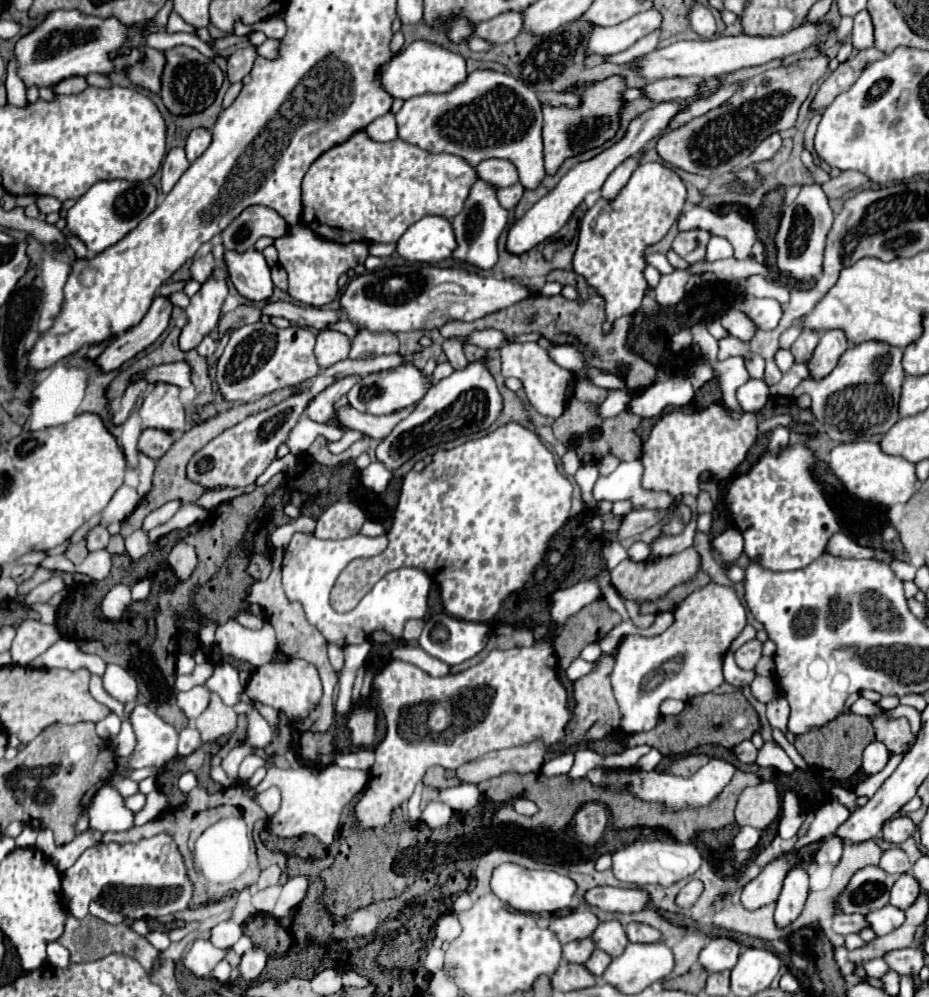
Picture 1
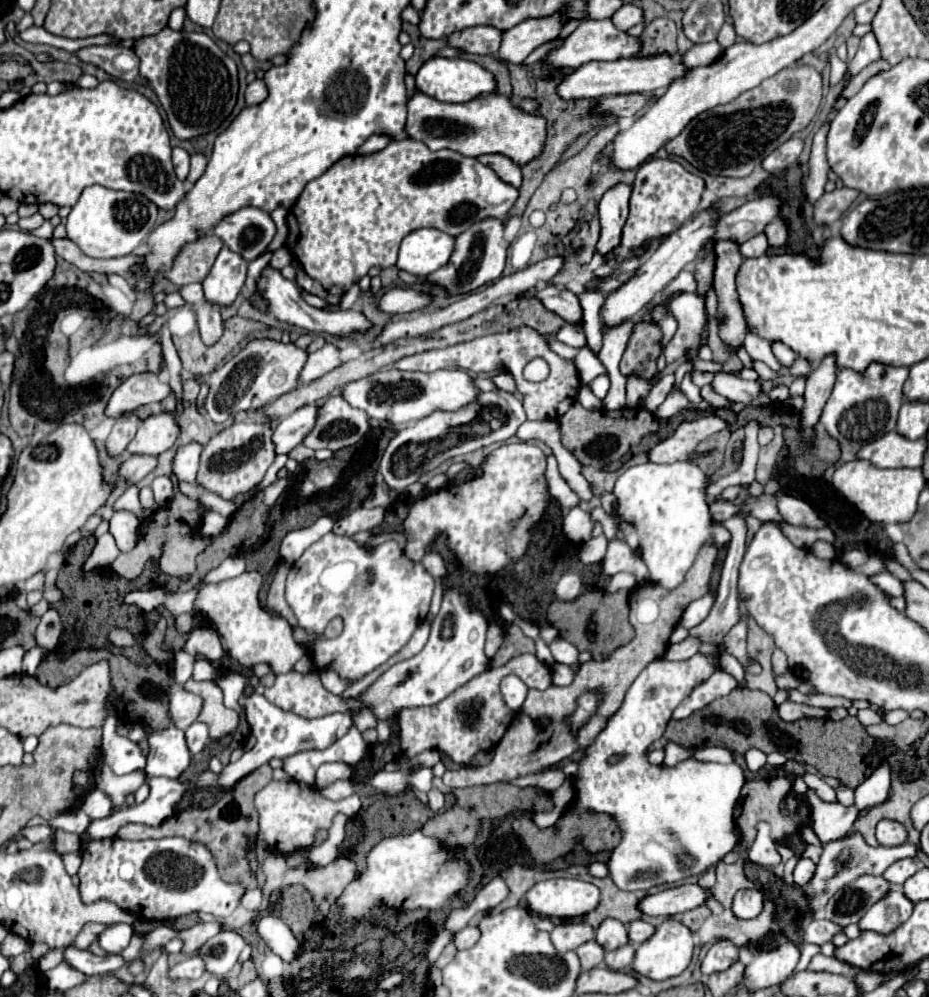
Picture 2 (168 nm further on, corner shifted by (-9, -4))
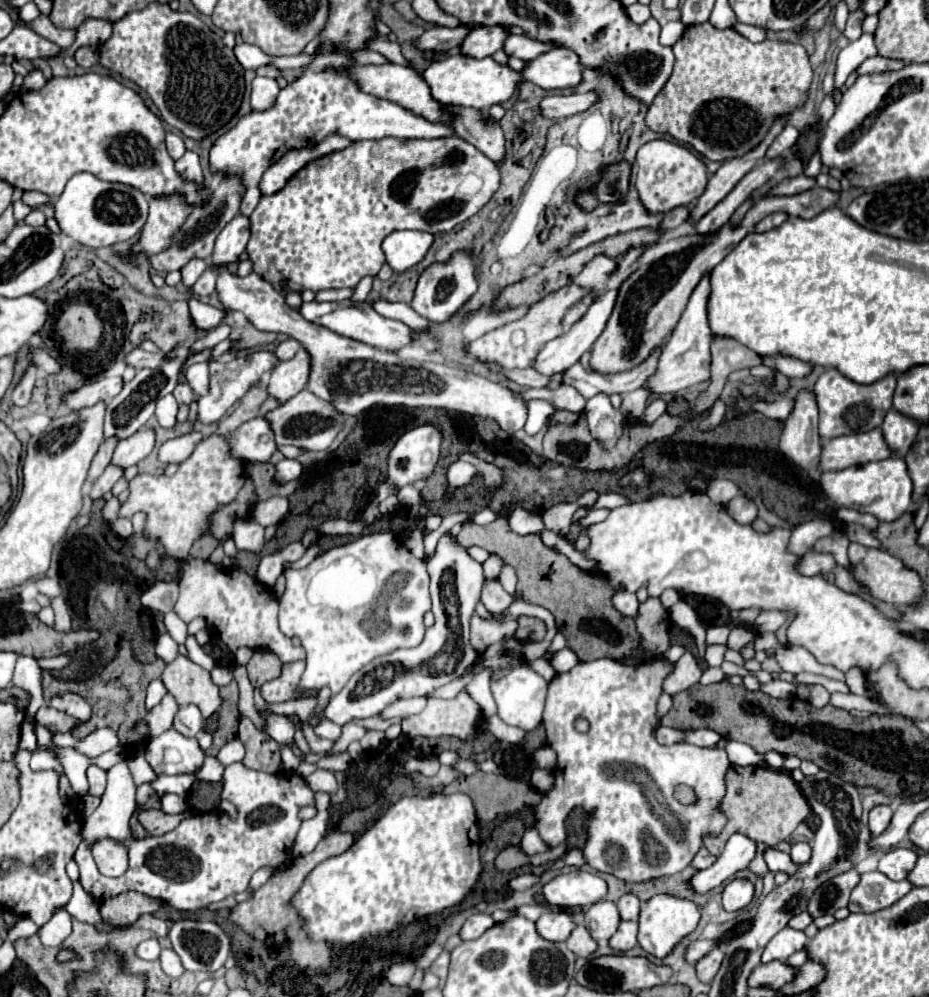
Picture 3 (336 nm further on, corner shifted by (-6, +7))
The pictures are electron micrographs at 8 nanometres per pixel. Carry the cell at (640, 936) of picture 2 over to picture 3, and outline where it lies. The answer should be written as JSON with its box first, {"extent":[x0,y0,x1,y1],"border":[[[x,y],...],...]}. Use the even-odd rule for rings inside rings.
{"extent":[618,894,642,920],"border":[[[624,894],[618,900],[618,912],[620,912],[622,920],[638,920],[640,908],[642,908],[642,902],[634,894]]]}

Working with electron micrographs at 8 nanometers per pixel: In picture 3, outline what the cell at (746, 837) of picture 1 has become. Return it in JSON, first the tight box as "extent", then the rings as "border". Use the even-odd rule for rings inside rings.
{"extent":[764,848,798,876],"border":[[[768,848],[764,858],[766,858],[766,864],[772,872],[786,872],[792,876],[792,872],[796,872],[796,868],[798,868],[798,864],[792,864],[790,854],[784,854],[784,852],[774,850],[774,848]]]}

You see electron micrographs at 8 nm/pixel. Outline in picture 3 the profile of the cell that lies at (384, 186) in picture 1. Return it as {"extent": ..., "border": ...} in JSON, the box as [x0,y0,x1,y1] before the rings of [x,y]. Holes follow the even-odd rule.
{"extent":[246,136,500,296],"border":[[[450,136],[450,138],[436,138],[436,140],[398,140],[398,138],[380,138],[380,140],[360,140],[360,142],[352,142],[350,146],[346,146],[344,150],[332,152],[324,158],[312,160],[308,162],[302,170],[298,170],[282,190],[270,194],[270,196],[262,196],[260,204],[256,206],[256,210],[250,216],[252,222],[252,236],[250,242],[246,246],[248,258],[252,262],[252,272],[260,274],[266,282],[270,282],[276,292],[280,292],[282,296],[286,294],[286,288],[292,292],[304,292],[304,290],[312,290],[312,292],[320,292],[320,290],[328,290],[328,288],[354,288],[364,276],[376,276],[378,270],[384,264],[384,254],[380,250],[382,240],[394,232],[394,230],[422,230],[422,232],[450,232],[456,224],[462,224],[464,220],[468,220],[470,216],[474,216],[490,198],[492,194],[498,190],[500,186],[500,172],[498,166],[488,160],[488,156],[484,156],[478,148],[474,148],[472,144],[468,144],[466,140],[460,140],[458,136]]]}

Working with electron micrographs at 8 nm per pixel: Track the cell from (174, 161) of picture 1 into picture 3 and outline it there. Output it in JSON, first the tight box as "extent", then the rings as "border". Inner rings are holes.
{"extent":[166,132,186,160],"border":[[[168,132],[168,134],[166,134],[166,148],[168,148],[168,154],[170,154],[174,160],[178,160],[178,158],[186,152],[182,138],[180,138],[178,134],[174,134],[174,132]]]}

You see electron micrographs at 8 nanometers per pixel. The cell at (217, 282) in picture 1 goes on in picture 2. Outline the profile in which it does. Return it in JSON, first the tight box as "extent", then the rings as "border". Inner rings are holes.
{"extent":[203,247,247,307],"border":[[[223,247],[221,253],[217,255],[215,265],[211,267],[211,273],[203,281],[205,301],[215,303],[219,307],[231,305],[245,283],[245,275],[247,261],[237,253],[229,251],[227,247]]]}

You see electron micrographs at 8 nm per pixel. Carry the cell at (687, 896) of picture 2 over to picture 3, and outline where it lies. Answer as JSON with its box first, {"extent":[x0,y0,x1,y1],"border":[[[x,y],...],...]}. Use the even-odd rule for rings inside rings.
{"extent":[690,834,756,894],"border":[[[732,834],[718,860],[710,868],[696,872],[690,878],[690,884],[700,894],[710,892],[712,888],[730,880],[740,870],[746,870],[754,856],[756,856],[756,842],[750,836]]]}

